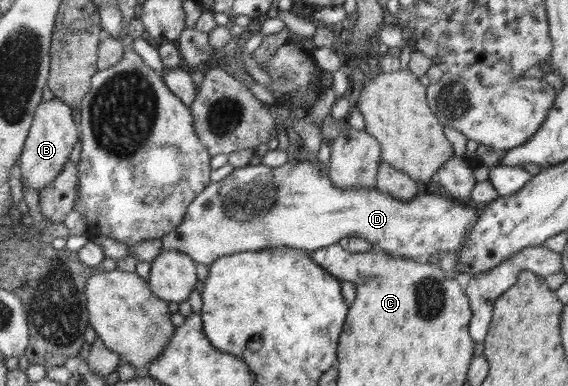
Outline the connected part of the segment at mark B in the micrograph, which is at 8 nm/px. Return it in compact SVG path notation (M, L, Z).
M53 97L43 100L34 110L35 114L28 130L27 140L18 159L20 166L21 182L23 187L40 192L51 184L57 174L63 170L69 161L72 149L77 144L77 126L73 121L72 108L61 99Z

